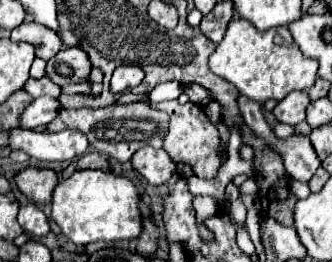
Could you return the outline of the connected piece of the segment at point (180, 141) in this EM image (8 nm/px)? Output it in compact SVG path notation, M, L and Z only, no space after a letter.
M163 101L163 103L151 103L151 107L161 109L165 113L169 113L171 121L169 121L169 133L165 137L165 145L163 149L169 153L169 157L177 163L183 161L187 165L193 167L197 177L203 179L213 179L217 175L217 169L221 165L219 157L217 157L217 145L219 145L219 133L217 127L209 123L209 119L203 115L203 109L195 103L187 103L187 105L179 105L177 101Z

